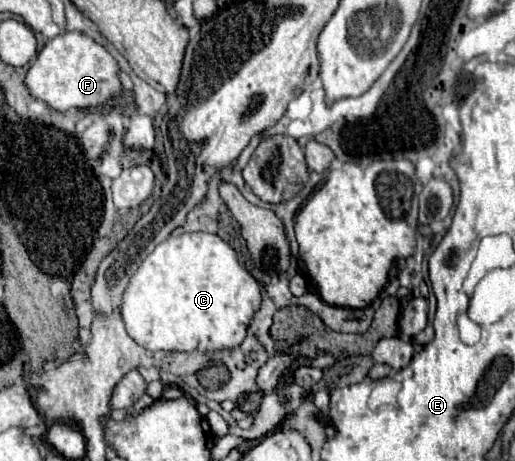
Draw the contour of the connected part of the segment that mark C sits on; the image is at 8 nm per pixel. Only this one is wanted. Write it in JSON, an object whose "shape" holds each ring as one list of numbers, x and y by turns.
{"shape":[[184,232,166,238,142,260,122,294,120,314,126,324,126,332,148,350,216,352,242,344,260,300,260,284,238,262,230,244,226,244,218,234]]}

